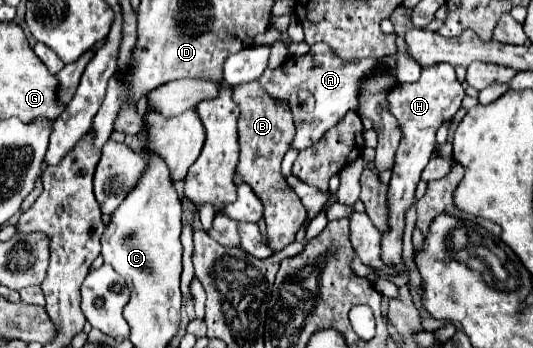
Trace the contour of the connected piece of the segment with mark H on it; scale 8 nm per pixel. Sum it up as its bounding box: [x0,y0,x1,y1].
[381,63,465,275]

